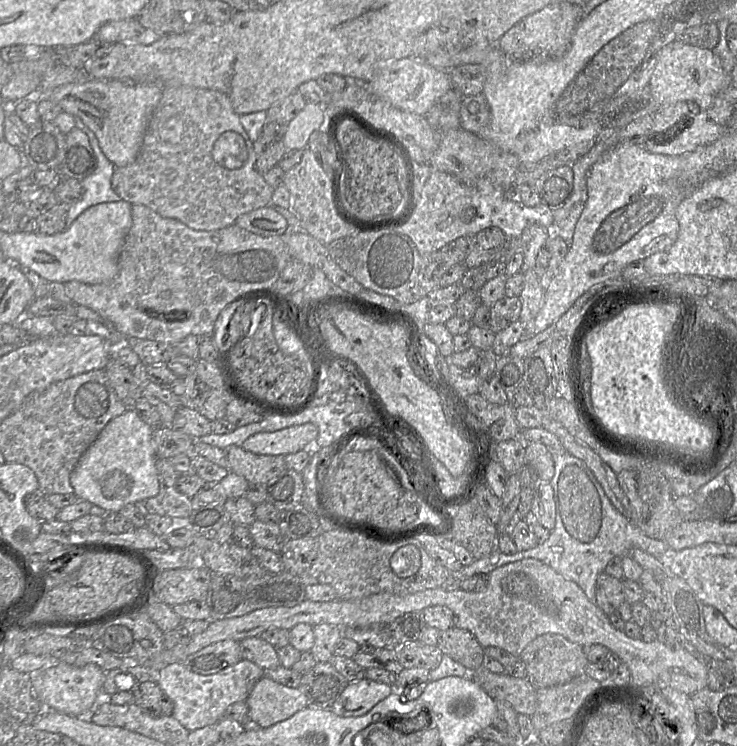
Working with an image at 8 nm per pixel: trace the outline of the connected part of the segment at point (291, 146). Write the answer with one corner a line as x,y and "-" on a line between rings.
307,102
305,107
299,112
299,114
287,125
286,133
284,136
284,144
288,150
297,150
297,149
305,149
308,144
308,140
310,135
318,130
322,125
324,130
331,130
334,134
332,129
333,127
334,117
333,114
330,114
328,119
326,120
326,111
323,106
319,105
318,103

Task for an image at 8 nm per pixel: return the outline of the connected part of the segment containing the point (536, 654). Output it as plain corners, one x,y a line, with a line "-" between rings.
552,633
536,637
524,648
519,658
525,664
526,677
536,689
569,682
585,673
585,668
590,663
583,652
583,646
571,642
560,634

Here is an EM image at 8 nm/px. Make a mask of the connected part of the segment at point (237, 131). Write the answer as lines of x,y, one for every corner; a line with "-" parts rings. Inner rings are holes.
190,86
163,87
162,98
149,121
140,152
132,164
115,169
111,181
112,189
120,196
121,200
130,204
145,205
162,217
178,220
189,228
201,231
212,231
229,227
235,224
235,221
241,215
270,205
274,189
265,181
263,175
256,170
256,154
253,142
243,128
239,118
240,115
233,110
229,98
222,92

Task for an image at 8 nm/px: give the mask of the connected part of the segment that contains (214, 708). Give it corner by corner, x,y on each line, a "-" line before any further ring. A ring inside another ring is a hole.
246,659
210,675
194,673
181,662
175,662
159,670
157,684
173,702
172,716
186,729
196,730
217,724
230,705
246,700
254,684
264,675
261,667

